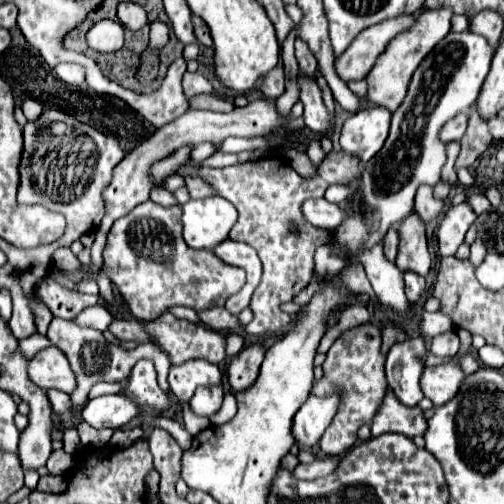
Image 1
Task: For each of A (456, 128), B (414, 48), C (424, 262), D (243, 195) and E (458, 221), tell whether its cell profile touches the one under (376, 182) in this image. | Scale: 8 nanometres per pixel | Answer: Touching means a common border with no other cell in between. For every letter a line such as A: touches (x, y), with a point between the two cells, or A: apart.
A: touches (445, 123)
B: touches (417, 67)
C: touches (405, 219)
D: touches (333, 237)
E: apart

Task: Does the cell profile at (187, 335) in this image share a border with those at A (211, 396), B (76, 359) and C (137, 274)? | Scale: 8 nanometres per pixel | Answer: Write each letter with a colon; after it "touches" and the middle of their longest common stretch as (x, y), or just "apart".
A: apart
B: touches (163, 350)
C: touches (157, 318)

